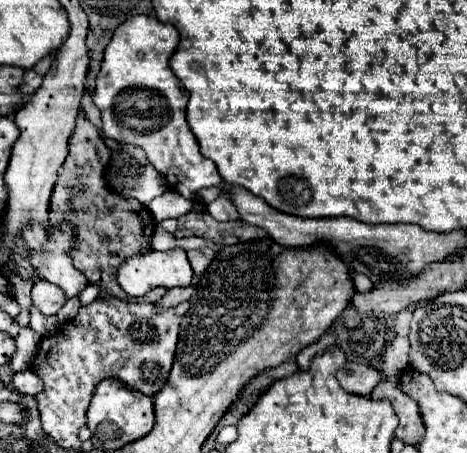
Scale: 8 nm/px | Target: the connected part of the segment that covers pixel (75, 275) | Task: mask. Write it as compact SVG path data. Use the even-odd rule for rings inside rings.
M67 224L57 226L53 232L47 232L47 250L29 254L31 264L39 270L39 276L57 284L67 298L75 298L87 286L87 278L77 268L73 268L73 262L67 254L73 242L71 232L73 228Z

